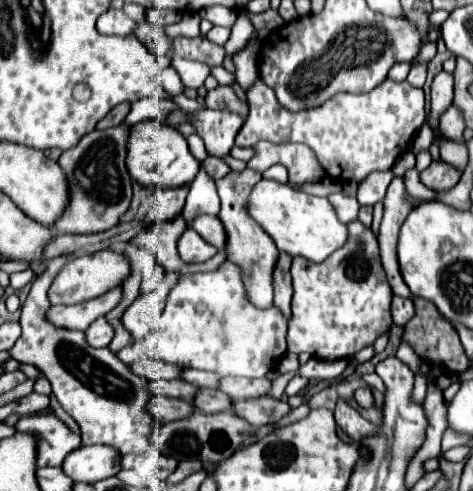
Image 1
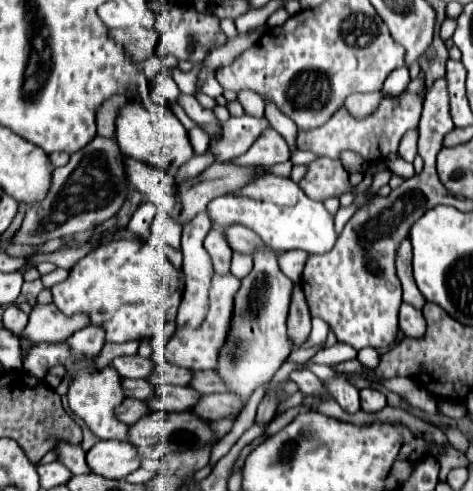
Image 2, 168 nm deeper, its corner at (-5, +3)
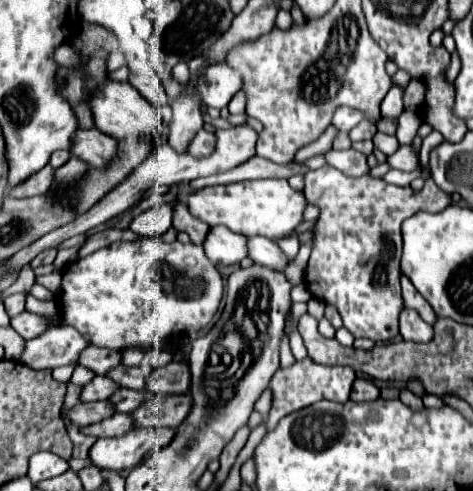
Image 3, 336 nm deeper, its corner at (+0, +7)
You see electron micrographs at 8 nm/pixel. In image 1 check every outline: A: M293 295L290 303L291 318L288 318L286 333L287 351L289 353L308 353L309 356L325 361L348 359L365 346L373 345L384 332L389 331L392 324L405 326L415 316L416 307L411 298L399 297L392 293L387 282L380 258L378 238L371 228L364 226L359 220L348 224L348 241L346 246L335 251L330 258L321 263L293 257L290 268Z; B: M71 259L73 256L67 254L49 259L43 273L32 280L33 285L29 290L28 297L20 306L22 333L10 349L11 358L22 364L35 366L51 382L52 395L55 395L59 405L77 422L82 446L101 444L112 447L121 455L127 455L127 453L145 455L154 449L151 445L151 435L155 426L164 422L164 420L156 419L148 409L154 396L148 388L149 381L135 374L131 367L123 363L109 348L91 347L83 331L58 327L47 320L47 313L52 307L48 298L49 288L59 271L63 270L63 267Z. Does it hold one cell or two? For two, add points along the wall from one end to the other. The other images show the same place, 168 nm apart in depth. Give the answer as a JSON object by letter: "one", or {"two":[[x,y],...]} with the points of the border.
{"A":{"two":[[394,295],[389,305],[392,323]]},"B":"one"}

